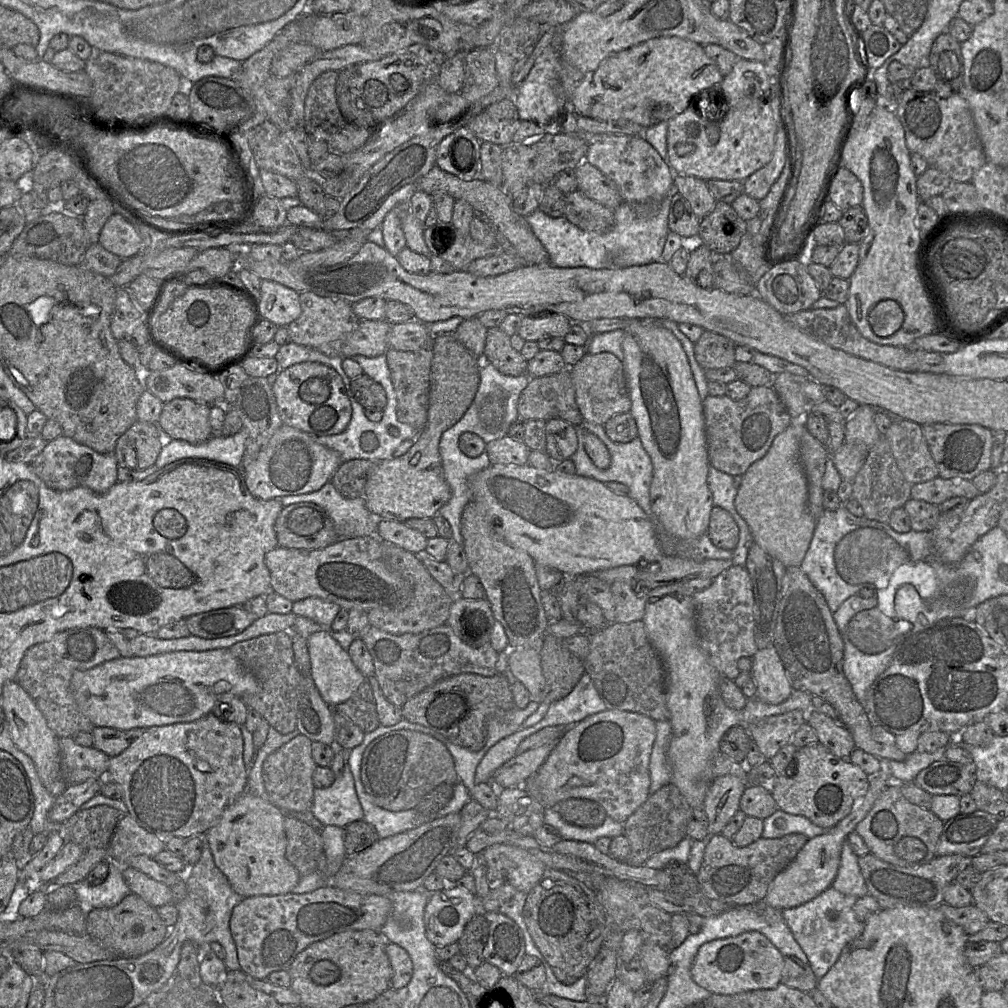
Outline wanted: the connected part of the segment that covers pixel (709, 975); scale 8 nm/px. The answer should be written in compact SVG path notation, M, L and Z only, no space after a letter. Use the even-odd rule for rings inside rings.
M750 931L703 944L694 959L691 976L698 986L717 995L774 989L780 984L784 958L765 935Z

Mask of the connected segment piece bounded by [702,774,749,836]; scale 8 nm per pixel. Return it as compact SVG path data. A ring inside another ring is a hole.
M730 774L711 782L702 807L708 818L710 836L721 834L740 810L740 800L748 785L746 779Z

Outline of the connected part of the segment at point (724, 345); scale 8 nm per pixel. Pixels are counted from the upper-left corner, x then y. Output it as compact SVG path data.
M704 330L699 340L694 343L694 354L703 370L733 367L736 344L729 338Z

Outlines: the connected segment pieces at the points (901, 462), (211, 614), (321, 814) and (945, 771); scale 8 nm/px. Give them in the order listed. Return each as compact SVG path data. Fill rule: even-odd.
M905 419L895 421L883 437L889 442L896 464L909 483L923 483L939 476L921 425Z
M232 606L192 615L186 619L191 635L220 639L237 635L257 618L242 606Z
M344 763L341 776L337 776L330 787L314 789L311 812L324 826L345 828L352 822L363 819L363 809L348 763Z
M946 758L921 770L914 783L930 795L970 794L976 778L975 763L961 764Z

